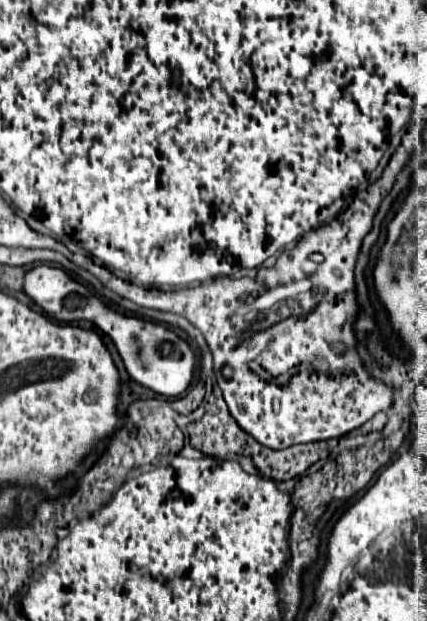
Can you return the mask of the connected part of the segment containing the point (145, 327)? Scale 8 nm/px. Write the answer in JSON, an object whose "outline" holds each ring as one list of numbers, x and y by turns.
{"outline":[[38,265,38,267,30,269,24,275,22,289,48,317,52,317,56,321,64,321,64,323,86,319,86,321,92,321,100,331,110,335,110,339,114,341,114,345,124,361,128,375,136,383,148,387,160,395,166,395,166,397,176,397,188,389,192,375,194,375,196,357,194,357,190,345,184,339,180,343,180,337,174,331,162,327,160,323,152,323,152,321,132,315,120,315,120,313,108,309,98,297,94,297,84,285,74,281,60,267]]}

